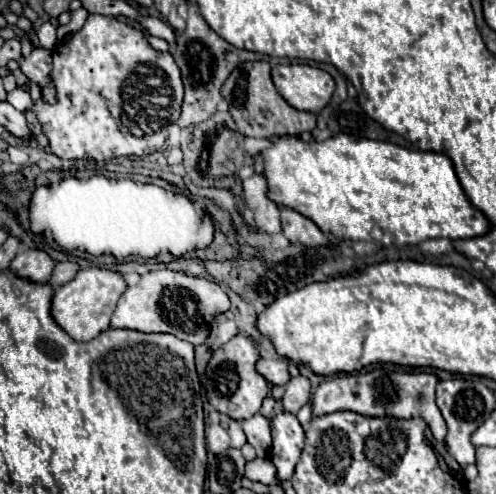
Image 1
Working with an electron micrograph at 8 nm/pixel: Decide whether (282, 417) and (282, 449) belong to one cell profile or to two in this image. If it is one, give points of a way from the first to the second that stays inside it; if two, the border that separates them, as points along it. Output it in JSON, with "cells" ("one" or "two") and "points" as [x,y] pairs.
{"cells":"one","points":[[285,442]]}

